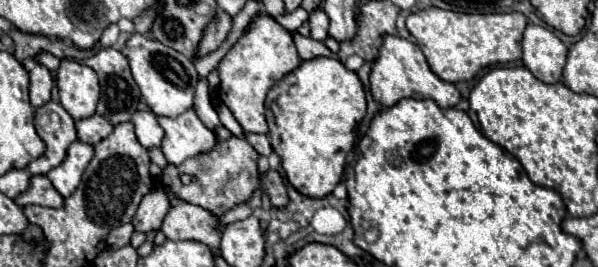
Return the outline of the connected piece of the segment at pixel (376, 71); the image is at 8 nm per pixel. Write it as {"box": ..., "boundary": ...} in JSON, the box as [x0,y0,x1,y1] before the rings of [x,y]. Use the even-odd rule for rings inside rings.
{"box":[370,36,460,108],"boundary":[[[384,36],[378,56],[374,60],[374,66],[370,70],[370,92],[372,98],[382,106],[394,106],[402,98],[416,98],[424,100],[430,98],[434,100],[440,108],[452,108],[460,100],[460,92],[454,88],[454,84],[440,80],[428,66],[422,50],[400,36]]]}

